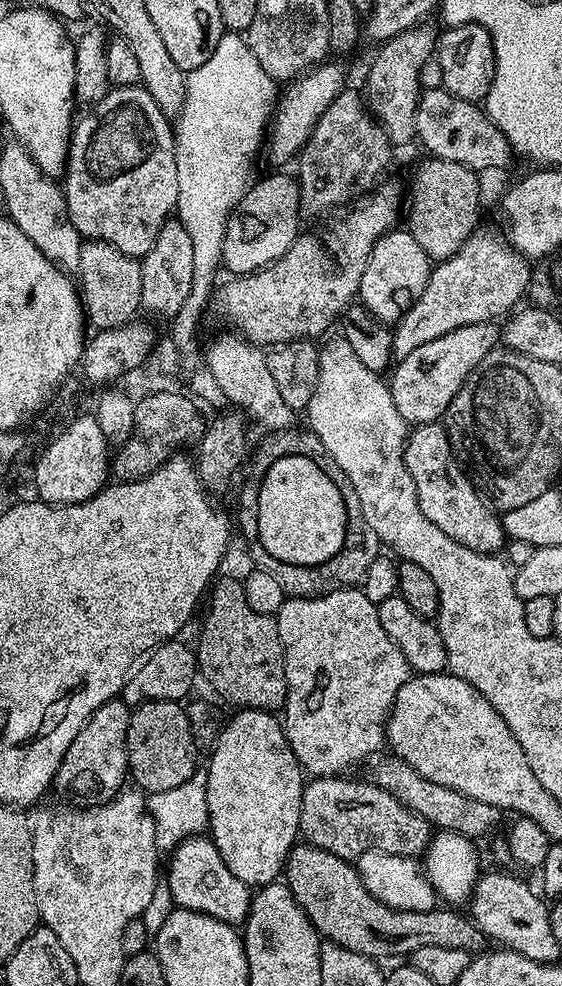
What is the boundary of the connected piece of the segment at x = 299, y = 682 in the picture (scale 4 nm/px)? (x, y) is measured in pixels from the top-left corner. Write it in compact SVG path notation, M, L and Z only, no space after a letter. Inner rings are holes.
M359 587L340 588L335 592L327 592L324 595L298 597L296 599L285 599L279 612L276 613L276 625L278 626L278 638L284 647L284 669L286 670L286 682L288 683L288 703L282 712L282 723L284 733L288 736L288 744L294 750L298 758L301 769L309 777L319 778L322 776L343 777L351 770L355 764L360 764L363 760L368 760L381 747L386 744L386 725L388 714L392 711L392 703L396 701L396 695L410 675L410 669L406 658L402 658L402 650L394 646L390 634L382 630L382 622L378 618L377 604L370 601L363 590ZM308 720L312 723L312 728L316 732L321 732L324 736L308 736Z

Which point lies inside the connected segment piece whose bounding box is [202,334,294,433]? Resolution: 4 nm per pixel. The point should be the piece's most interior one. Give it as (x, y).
(233, 363)

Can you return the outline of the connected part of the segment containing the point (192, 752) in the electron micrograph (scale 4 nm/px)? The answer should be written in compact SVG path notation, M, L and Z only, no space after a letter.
M147 700L132 708L126 750L131 779L136 779L135 787L148 794L174 790L174 786L182 786L198 770L198 749L190 734L188 713L185 705L175 700Z

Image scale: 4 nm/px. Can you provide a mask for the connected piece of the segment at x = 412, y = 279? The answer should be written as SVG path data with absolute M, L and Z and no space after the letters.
M393 230L378 238L372 256L366 262L358 297L364 311L373 320L389 326L395 325L396 321L404 317L406 310L414 306L418 294L426 290L426 282L434 267L433 261L428 259L426 250L422 250L418 242L414 242L411 231L400 231Z

